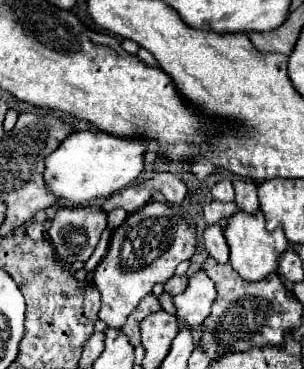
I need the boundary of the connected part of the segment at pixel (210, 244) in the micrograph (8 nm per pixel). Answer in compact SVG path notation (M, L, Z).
M216 224L216 226L208 226L204 230L204 246L208 250L208 254L218 260L220 264L226 264L228 258L230 258L230 248L228 248L228 242L224 238L224 232L222 228Z

